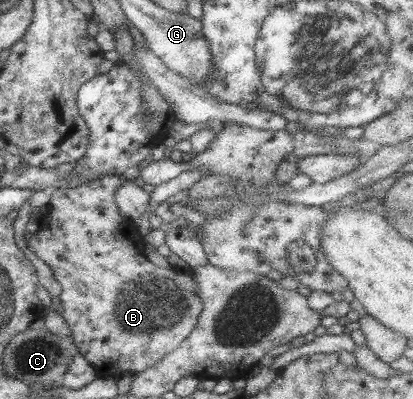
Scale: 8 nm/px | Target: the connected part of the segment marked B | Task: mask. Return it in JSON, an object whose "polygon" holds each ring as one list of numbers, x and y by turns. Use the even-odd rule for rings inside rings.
{"polygon":[[113,173,95,178,89,183,79,184,77,186,69,186,63,188,54,188,49,190,50,199,48,202,48,212,43,217,39,218,39,229,34,236,27,241,27,247,33,252,47,267,51,268,54,279,61,285,63,289,60,298,63,307,62,317,65,323,72,331,71,338,81,354,95,369,95,376,97,378,114,378,118,381,125,375,125,372,135,377,146,371,147,368,153,367,158,361,166,357,168,353,175,351,181,345,181,342,193,331,197,325,197,319,203,311,203,304,197,296,197,286,195,280,190,273,183,273,177,269,169,267,162,269,156,267,143,254,143,245,141,236,138,230,133,226,133,222,126,219,119,211,118,205,115,201,115,194,118,189,126,182,126,177,121,174]]}

